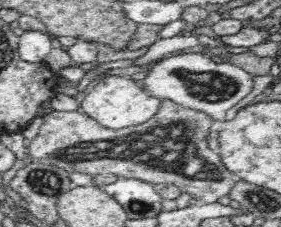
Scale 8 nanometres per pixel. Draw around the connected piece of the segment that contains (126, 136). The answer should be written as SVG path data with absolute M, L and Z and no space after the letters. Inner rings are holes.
M162 99L157 113L150 120L120 130L102 126L86 113L54 111L43 119L38 133L28 140L29 158L57 166L69 173L114 174L120 178L135 178L150 184L166 183L189 194L204 204L218 202L230 194L240 179L221 161L218 151L206 143L213 120L205 113L184 108Z

